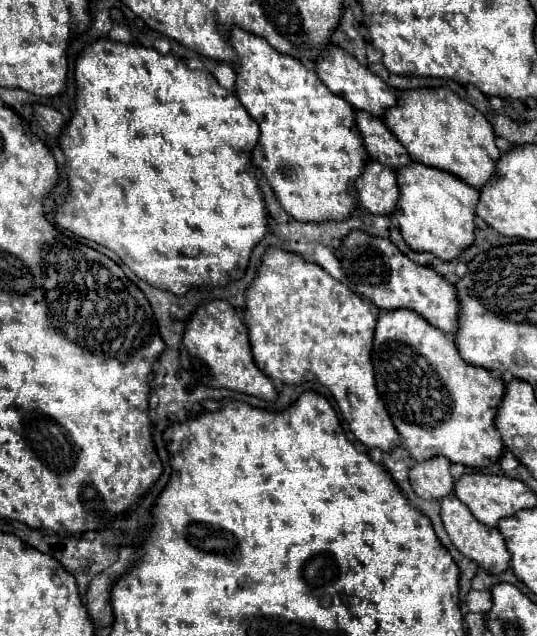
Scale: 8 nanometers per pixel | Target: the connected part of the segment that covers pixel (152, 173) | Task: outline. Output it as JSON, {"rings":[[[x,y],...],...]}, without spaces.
{"rings":[[[96,40],[80,54],[80,58],[76,60],[76,86],[78,86],[76,112],[60,136],[60,148],[66,154],[66,172],[70,178],[72,192],[64,202],[64,206],[56,212],[56,224],[68,230],[70,234],[74,234],[76,238],[84,238],[100,246],[106,246],[108,250],[116,252],[120,260],[136,276],[140,276],[142,280],[146,280],[156,288],[172,290],[178,296],[184,296],[190,288],[196,286],[218,288],[242,278],[248,268],[248,260],[252,256],[254,246],[268,232],[268,210],[264,204],[264,196],[258,188],[256,168],[252,164],[252,150],[258,144],[260,132],[256,120],[252,120],[252,116],[248,116],[240,100],[236,100],[236,94],[224,90],[216,82],[216,78],[210,76],[210,72],[190,70],[184,62],[176,60],[172,54],[164,56],[154,48],[144,48],[144,46],[134,48],[110,40]]]}

